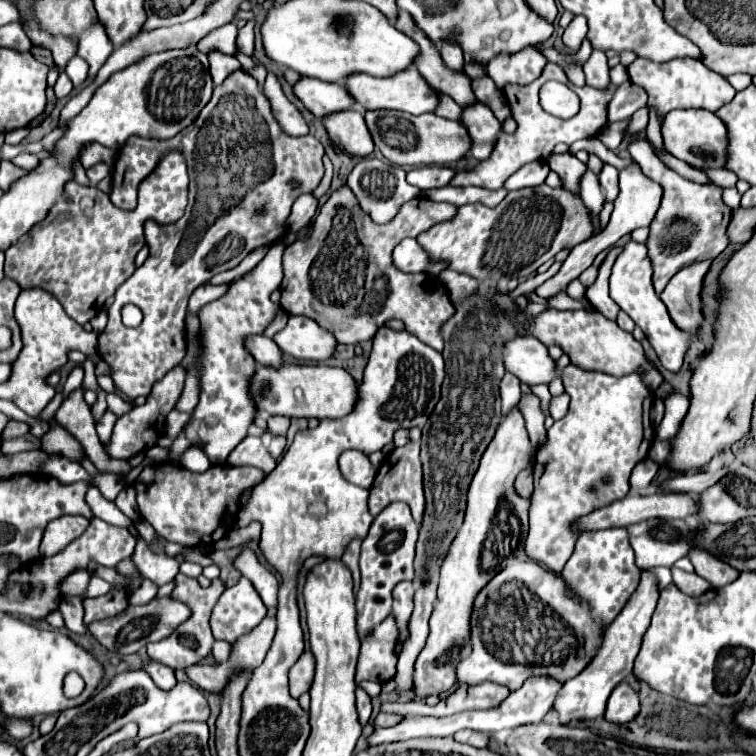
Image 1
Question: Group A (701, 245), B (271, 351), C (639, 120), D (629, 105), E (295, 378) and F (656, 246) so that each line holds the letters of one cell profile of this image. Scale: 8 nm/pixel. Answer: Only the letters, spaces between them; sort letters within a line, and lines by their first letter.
A F
B
C
D
E

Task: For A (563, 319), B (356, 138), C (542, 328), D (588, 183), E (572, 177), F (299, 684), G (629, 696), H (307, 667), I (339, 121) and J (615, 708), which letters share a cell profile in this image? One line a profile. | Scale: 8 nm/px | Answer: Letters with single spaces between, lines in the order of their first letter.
A C
B I
D
E
F H
G J

